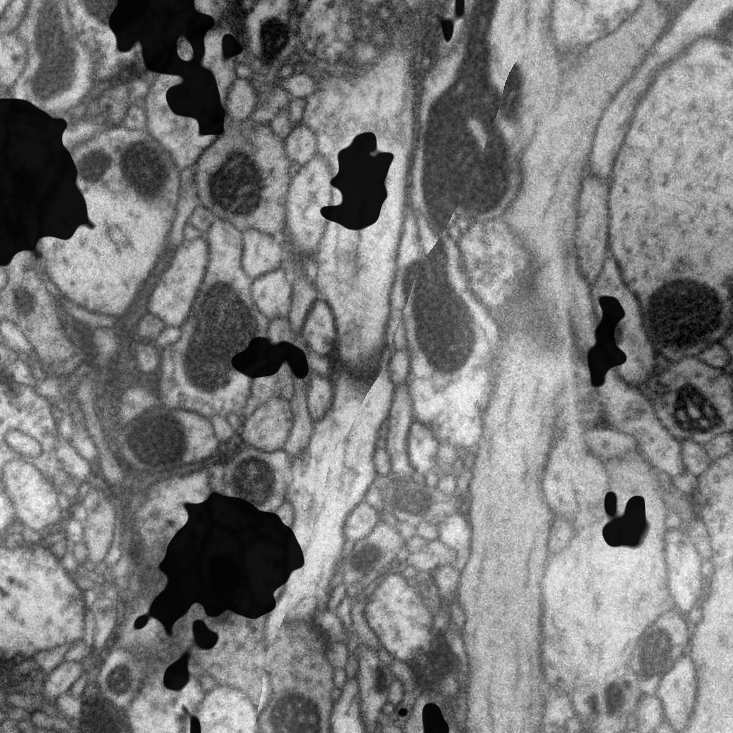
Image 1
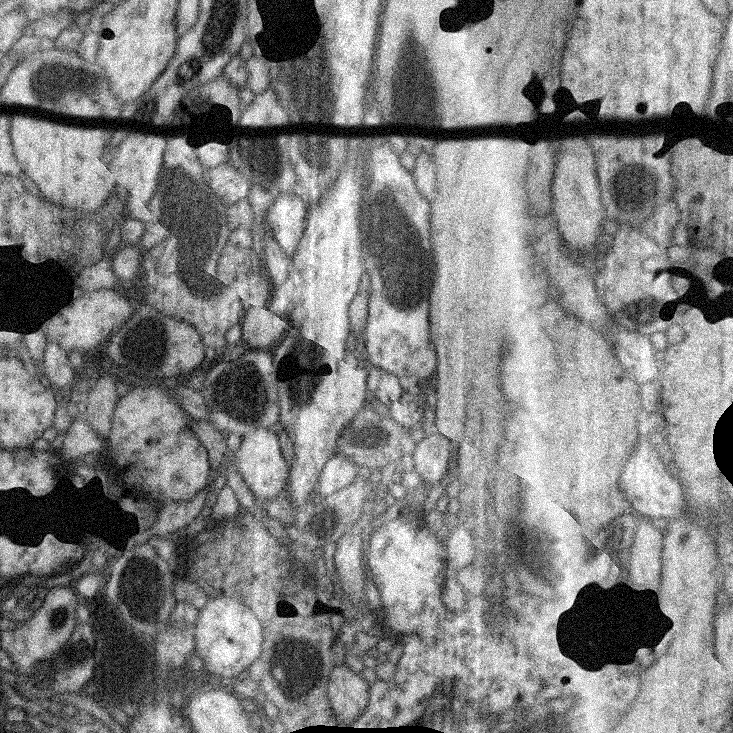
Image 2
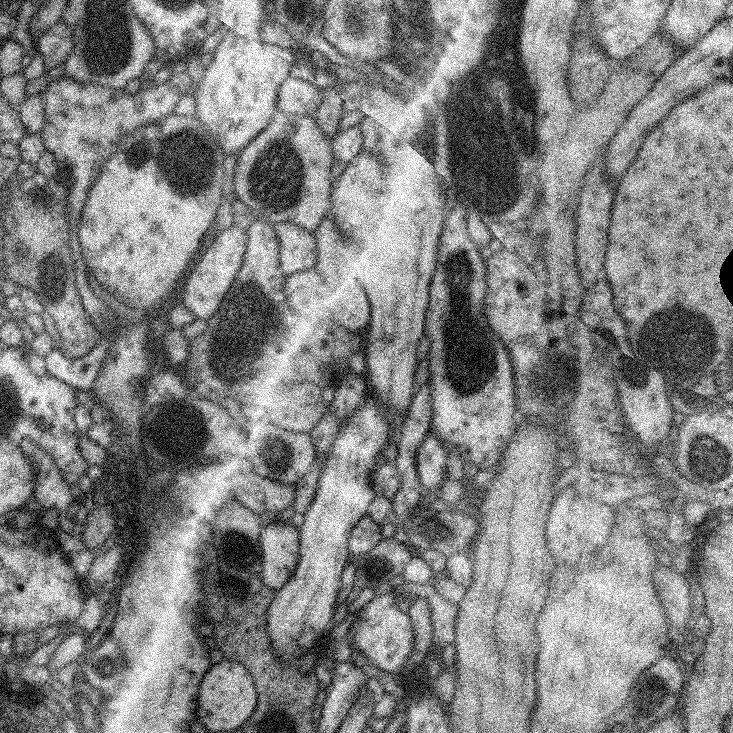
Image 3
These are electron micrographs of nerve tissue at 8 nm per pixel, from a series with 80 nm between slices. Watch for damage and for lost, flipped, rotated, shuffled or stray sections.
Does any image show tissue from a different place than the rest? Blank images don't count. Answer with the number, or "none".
none

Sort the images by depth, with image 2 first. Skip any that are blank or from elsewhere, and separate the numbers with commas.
2, 1, 3

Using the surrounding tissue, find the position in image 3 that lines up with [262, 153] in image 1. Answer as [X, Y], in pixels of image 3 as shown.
[302, 152]

